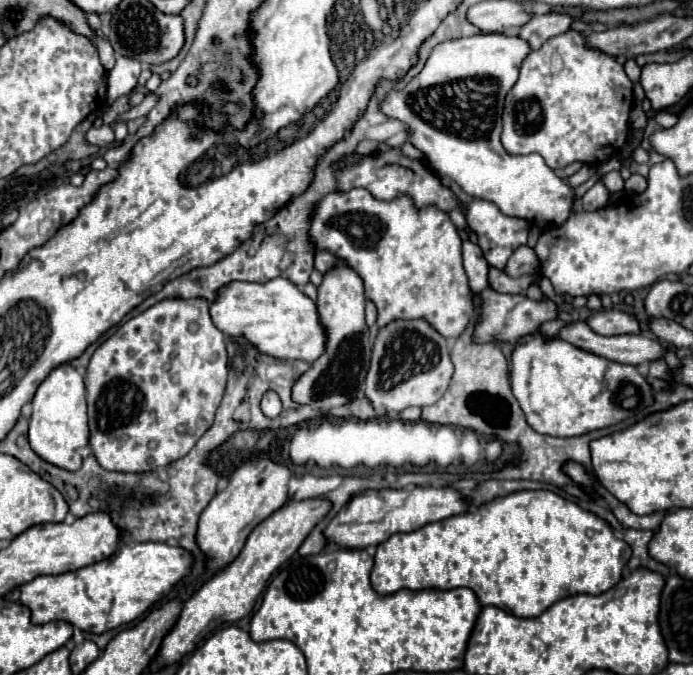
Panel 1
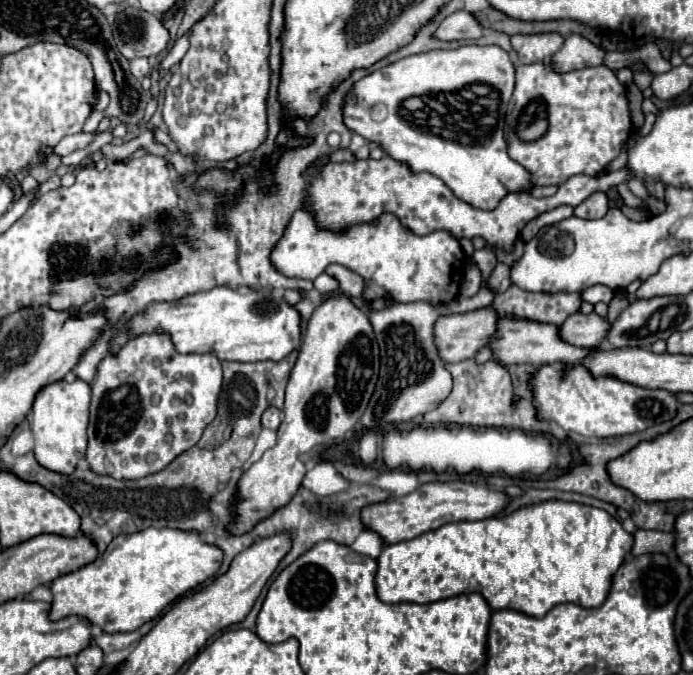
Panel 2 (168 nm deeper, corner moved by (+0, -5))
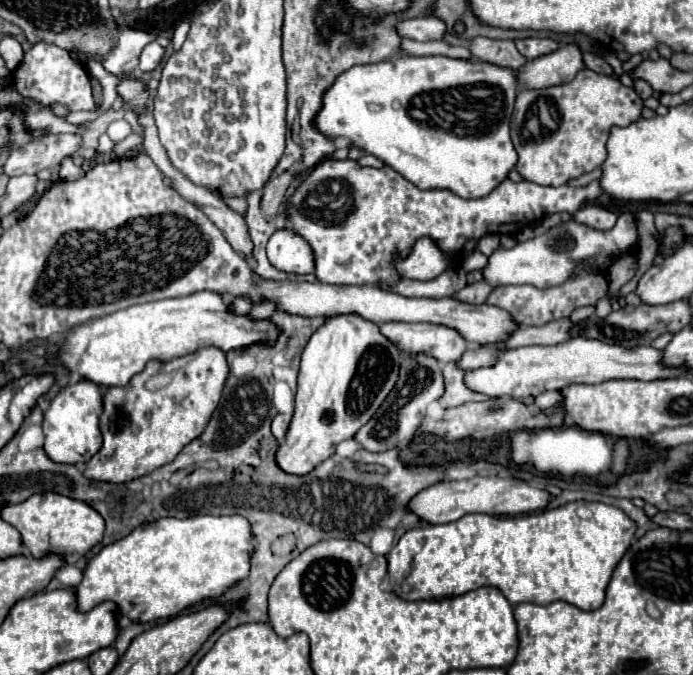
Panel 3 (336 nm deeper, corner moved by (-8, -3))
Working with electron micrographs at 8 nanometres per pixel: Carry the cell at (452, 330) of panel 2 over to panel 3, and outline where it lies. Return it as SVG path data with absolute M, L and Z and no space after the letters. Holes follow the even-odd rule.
M384 323L380 331L402 351L426 353L442 363L458 361L466 349L466 339L446 325L430 323Z

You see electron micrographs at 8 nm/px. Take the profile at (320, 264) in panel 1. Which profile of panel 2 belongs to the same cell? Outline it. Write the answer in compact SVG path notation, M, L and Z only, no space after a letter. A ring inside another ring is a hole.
M330 265L326 271L330 271L330 275L334 275L338 279L342 293L346 293L350 297L358 297L358 295L364 293L366 285L364 285L364 279L358 273L350 271L342 265Z

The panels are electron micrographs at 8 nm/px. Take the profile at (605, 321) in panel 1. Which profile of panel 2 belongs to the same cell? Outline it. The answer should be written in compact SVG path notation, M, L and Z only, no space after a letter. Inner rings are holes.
M574 313L570 315L558 329L558 335L562 341L576 345L576 347L598 347L600 343L604 343L602 335L606 335L606 327L610 327L610 323L606 319L602 319L596 313L584 315L584 313Z

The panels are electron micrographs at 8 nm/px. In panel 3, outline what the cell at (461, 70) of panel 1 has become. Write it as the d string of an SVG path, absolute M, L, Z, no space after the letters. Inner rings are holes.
M406 55L374 65L358 65L342 73L324 95L316 127L330 139L348 137L352 145L380 157L420 189L450 189L462 199L478 199L506 181L518 161L510 139L510 117L516 95L518 77L510 67L480 59Z

